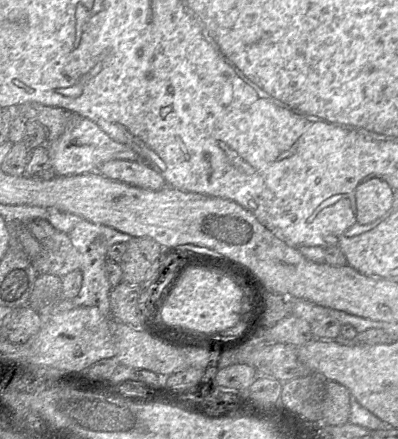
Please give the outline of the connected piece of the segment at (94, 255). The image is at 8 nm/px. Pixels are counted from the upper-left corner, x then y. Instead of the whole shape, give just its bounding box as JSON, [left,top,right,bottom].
[68,219,132,315]

